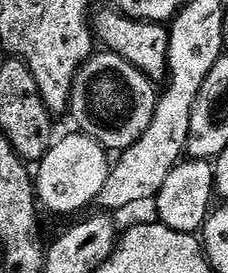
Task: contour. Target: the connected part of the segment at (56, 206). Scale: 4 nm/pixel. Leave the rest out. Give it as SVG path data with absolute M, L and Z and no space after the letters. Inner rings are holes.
M84 134L65 136L58 139L47 150L47 154L36 165L35 187L40 207L49 212L69 216L100 197L107 182L111 167L111 156L101 143ZM110 159L110 160L109 160Z

